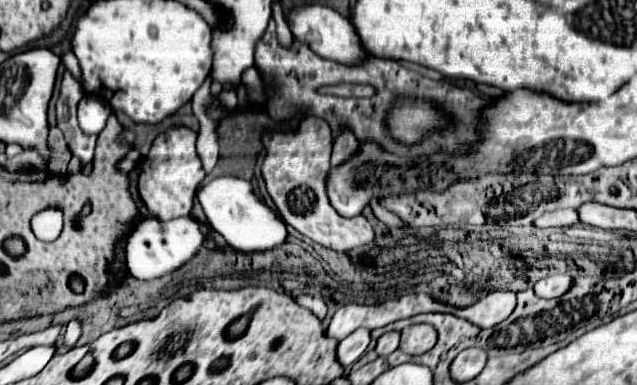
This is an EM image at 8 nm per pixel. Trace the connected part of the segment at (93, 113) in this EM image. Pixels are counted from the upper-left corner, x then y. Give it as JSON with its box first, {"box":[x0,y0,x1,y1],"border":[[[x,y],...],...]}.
{"box":[77,95,111,135],"border":[[[85,95],[77,109],[77,117],[81,130],[87,135],[98,135],[106,125],[111,113],[107,102],[100,101],[98,96]]]}

